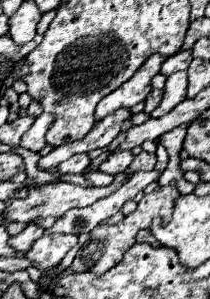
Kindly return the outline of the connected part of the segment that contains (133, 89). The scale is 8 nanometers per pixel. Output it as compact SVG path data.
M152 54L140 66L140 70L128 82L124 82L124 86L120 86L120 90L114 90L112 94L108 94L108 98L104 98L100 102L100 106L96 106L96 120L102 120L104 116L108 116L110 112L114 112L118 108L128 108L138 102L144 102L148 96L148 90L150 90L150 80L160 72L160 64L164 60L166 60L166 56Z

